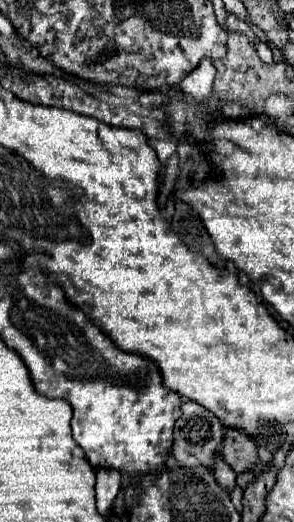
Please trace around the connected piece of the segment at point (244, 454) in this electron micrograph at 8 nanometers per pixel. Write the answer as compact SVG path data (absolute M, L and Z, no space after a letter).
M225 428L225 440L223 440L223 460L239 474L255 466L257 462L257 444L251 436L245 436L245 432L237 428Z

